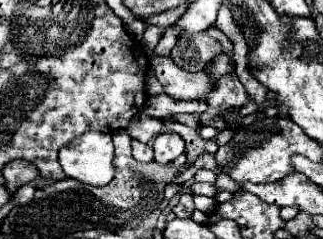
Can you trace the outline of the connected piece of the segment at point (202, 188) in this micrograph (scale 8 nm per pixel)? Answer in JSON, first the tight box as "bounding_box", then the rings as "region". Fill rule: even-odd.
{"bounding_box":[190,183,218,197],"region":[[[194,183],[194,185],[190,185],[190,189],[192,189],[192,195],[208,195],[208,197],[214,197],[218,193],[216,183]]]}

